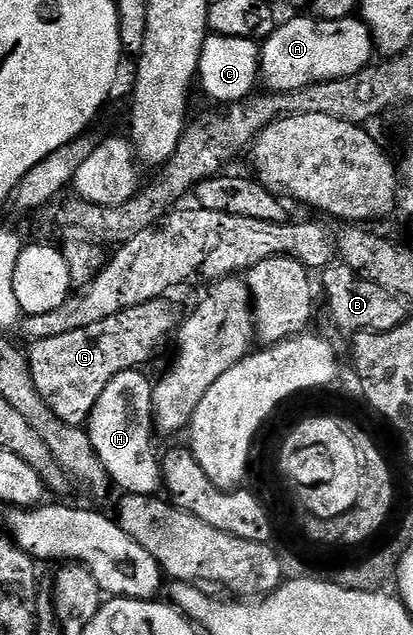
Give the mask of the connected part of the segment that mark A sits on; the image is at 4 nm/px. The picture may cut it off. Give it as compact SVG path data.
M307 16L308 18L292 18L289 22L281 21L270 37L263 39L259 47L260 76L259 81L264 82L269 91L285 94L298 88L306 88L315 82L329 82L346 76L354 76L365 70L373 61L374 43L372 31L359 17L343 18L323 22L321 18Z

